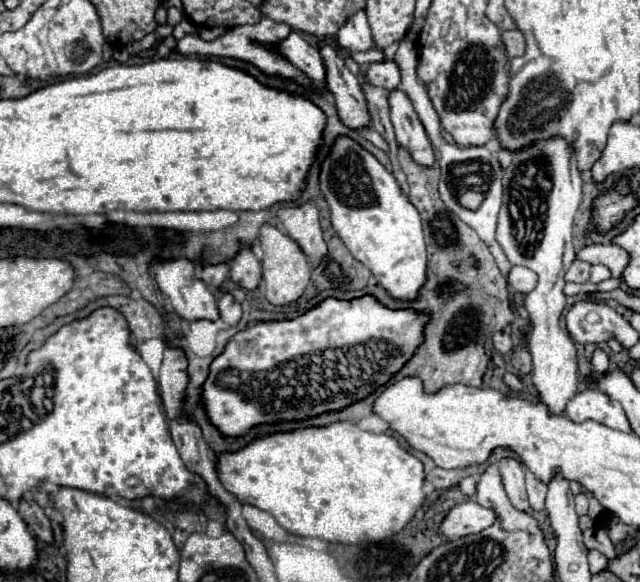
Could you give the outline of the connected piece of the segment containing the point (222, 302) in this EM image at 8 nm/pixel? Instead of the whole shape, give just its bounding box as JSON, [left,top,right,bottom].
[219,293,241,325]

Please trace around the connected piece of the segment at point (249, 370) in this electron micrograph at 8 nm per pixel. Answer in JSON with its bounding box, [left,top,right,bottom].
[203,295,427,437]

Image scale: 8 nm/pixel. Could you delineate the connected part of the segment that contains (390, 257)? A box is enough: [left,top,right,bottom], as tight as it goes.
[319,137,427,301]

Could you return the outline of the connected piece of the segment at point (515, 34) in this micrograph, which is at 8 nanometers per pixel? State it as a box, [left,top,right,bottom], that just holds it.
[503,29,525,59]

